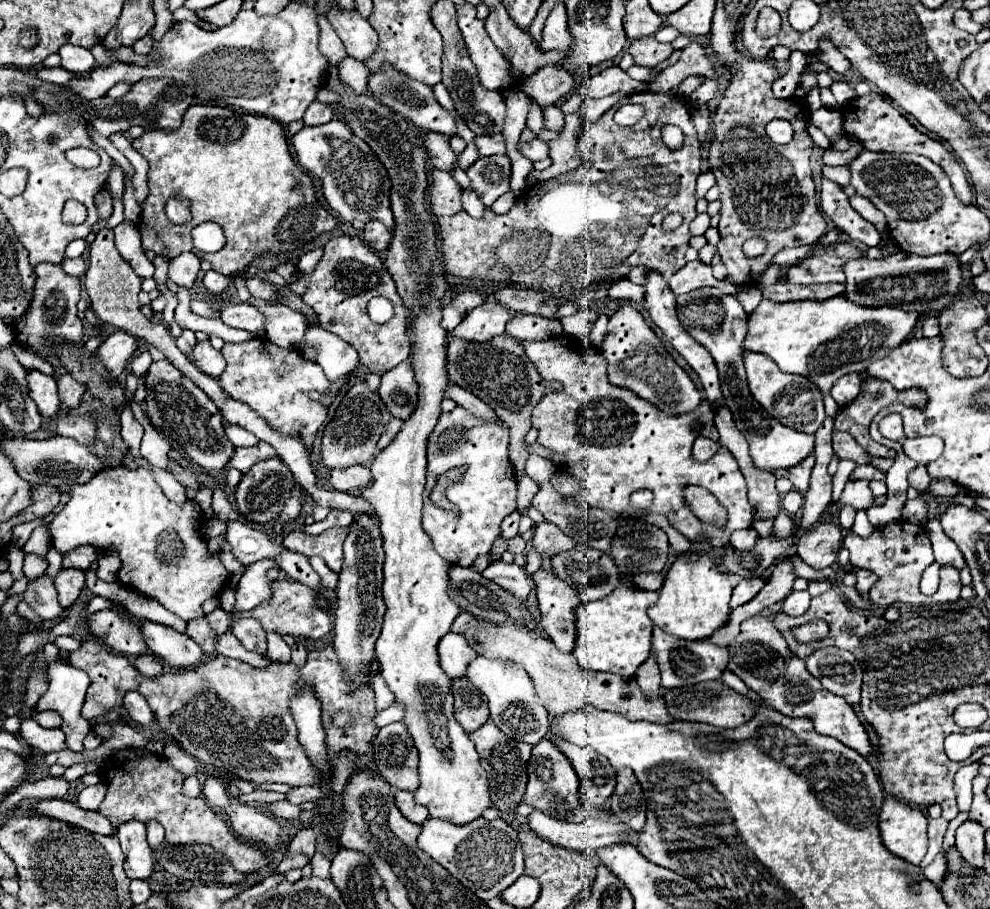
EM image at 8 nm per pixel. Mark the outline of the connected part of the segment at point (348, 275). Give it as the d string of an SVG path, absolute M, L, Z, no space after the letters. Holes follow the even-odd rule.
M340 235L328 241L302 299L318 315L320 327L350 343L358 351L362 365L372 373L386 373L410 355L410 339L406 337L404 327L404 315L408 315L408 311L404 309L402 299L396 293L396 285L384 263L370 251L370 247L362 239ZM376 295L384 295L394 303L396 315L390 323L376 325L370 321L366 305Z

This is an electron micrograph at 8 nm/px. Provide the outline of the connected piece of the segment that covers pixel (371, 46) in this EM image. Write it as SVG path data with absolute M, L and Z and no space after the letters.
M348 11L348 15L332 15L328 21L334 25L350 57L366 63L376 53L378 35L358 11Z

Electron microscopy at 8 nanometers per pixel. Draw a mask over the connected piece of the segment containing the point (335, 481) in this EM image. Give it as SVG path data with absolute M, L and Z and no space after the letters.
M360 465L360 467L348 467L348 469L332 469L330 471L330 485L336 491L350 491L350 489L360 489L366 487L372 481L370 469Z

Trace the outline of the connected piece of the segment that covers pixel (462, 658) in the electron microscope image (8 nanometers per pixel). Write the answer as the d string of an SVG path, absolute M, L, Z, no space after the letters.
M446 633L440 639L436 651L438 651L438 661L442 671L452 679L466 675L468 663L476 657L476 651L472 651L466 639L456 633Z

